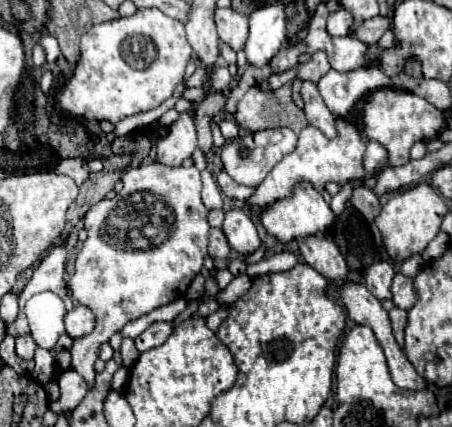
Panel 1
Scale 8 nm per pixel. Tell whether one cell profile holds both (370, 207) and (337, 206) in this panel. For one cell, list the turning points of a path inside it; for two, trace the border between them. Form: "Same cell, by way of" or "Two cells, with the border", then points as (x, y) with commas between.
Two cells, with the border (349, 204), (350, 199), (352, 198), (352, 193), (356, 190), (356, 187), (361, 187), (364, 185)

